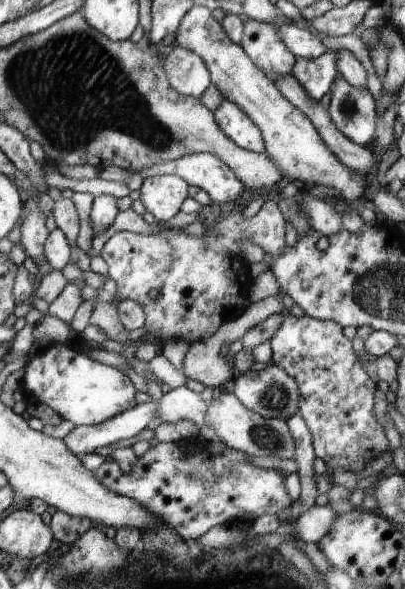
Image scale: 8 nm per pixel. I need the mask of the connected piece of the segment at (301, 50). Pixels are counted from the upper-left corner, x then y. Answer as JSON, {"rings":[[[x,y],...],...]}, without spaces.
{"rings":[[[288,22],[271,23],[279,30],[291,53],[297,57],[318,58],[329,51],[321,42],[323,36],[317,31],[307,29],[307,27],[297,27],[295,24],[289,24]]]}

